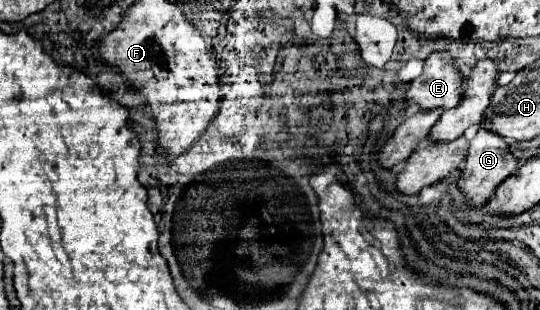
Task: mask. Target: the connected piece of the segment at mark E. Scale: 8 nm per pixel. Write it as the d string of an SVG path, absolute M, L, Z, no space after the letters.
M446 51L432 53L424 61L424 71L414 79L404 95L406 105L418 105L420 111L452 109L460 101L462 77Z

